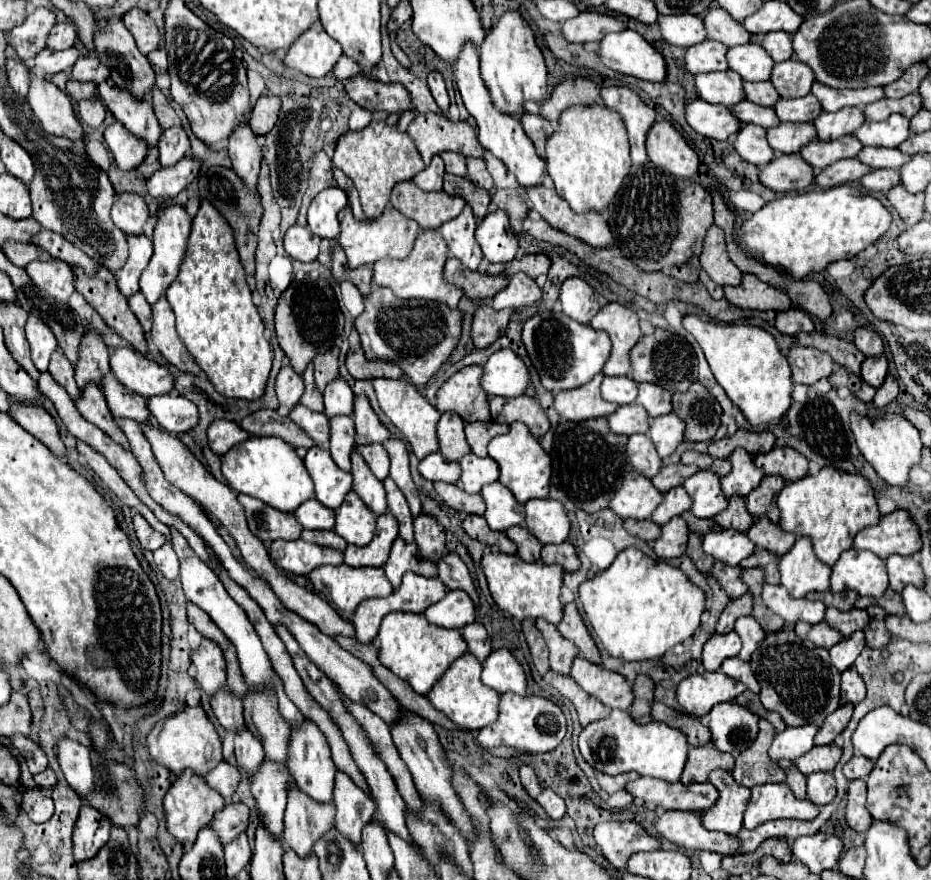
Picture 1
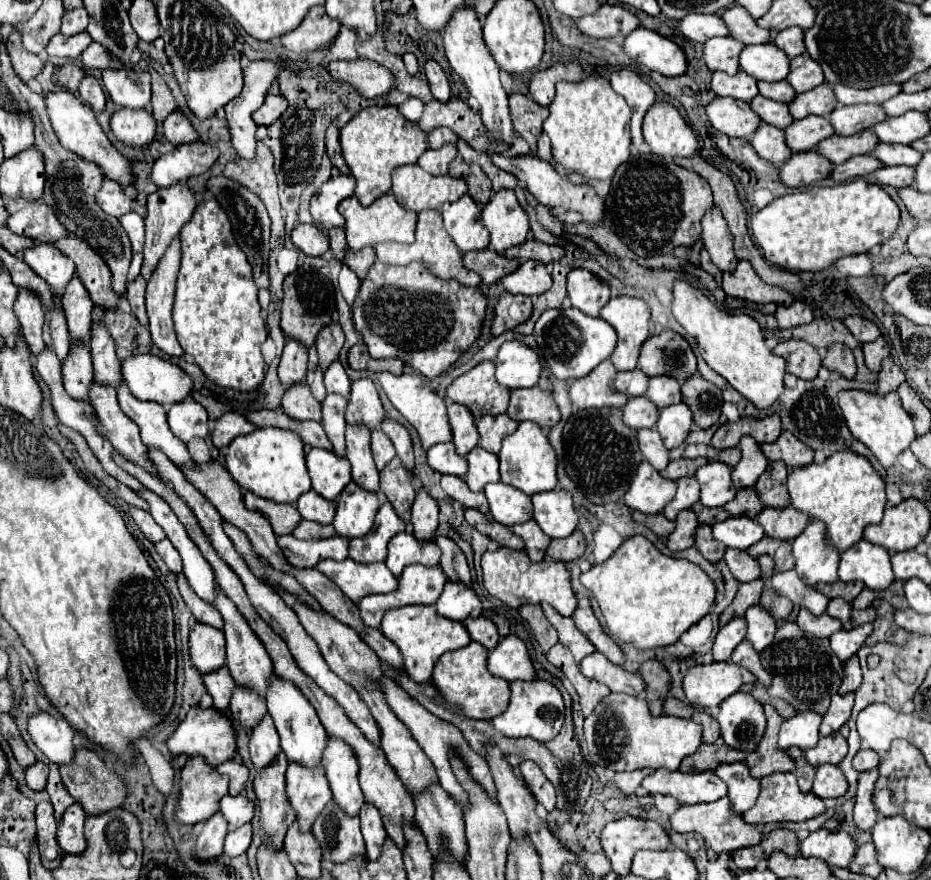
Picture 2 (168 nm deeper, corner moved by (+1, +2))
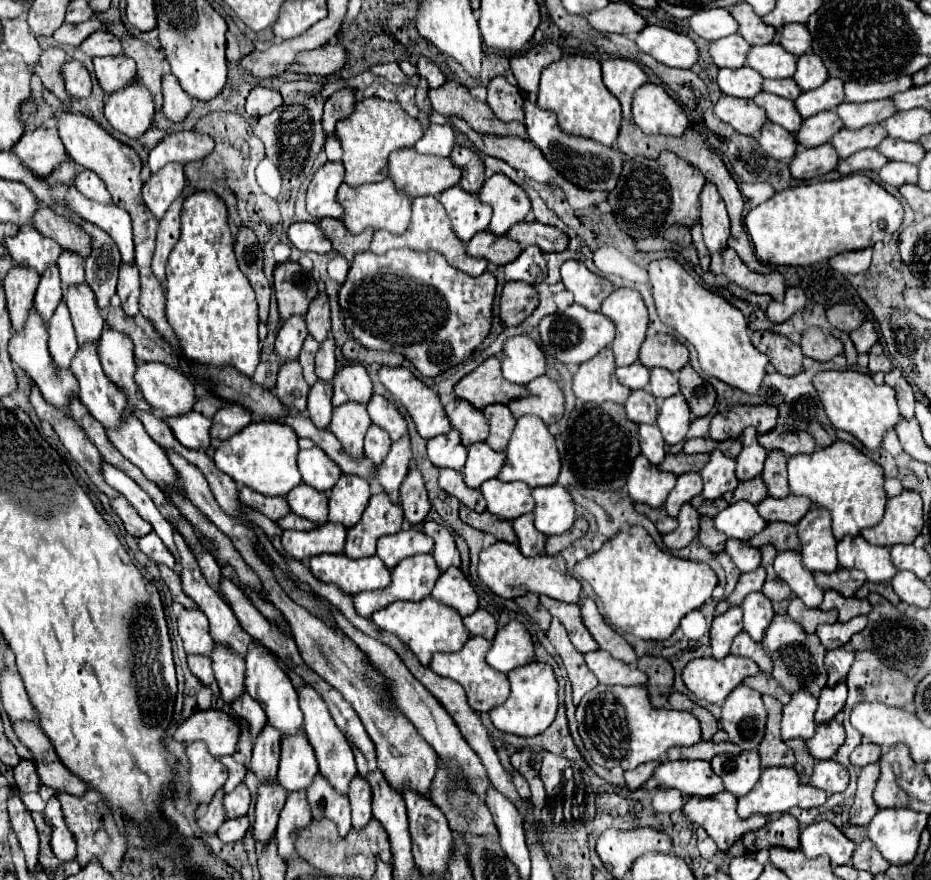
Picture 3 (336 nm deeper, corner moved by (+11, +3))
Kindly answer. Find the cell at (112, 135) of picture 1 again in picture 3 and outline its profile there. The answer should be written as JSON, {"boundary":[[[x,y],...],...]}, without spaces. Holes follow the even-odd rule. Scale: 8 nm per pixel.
{"boundary":[[[132,84],[124,92],[106,98],[104,116],[114,130],[130,138],[140,138],[152,124],[154,102],[142,84]]]}

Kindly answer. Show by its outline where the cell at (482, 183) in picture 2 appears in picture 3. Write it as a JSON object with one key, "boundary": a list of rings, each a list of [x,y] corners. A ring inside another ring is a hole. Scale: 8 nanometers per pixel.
{"boundary":[[[454,146],[450,160],[452,164],[456,164],[462,170],[460,188],[470,194],[476,194],[484,182],[484,164],[478,158],[478,154],[466,146]]]}

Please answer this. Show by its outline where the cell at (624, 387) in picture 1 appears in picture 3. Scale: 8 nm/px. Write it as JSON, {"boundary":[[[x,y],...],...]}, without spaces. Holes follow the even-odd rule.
{"boundary":[[[630,364],[626,368],[616,368],[616,378],[620,384],[624,384],[626,388],[630,390],[640,390],[648,384],[648,376],[650,376],[650,370],[644,368],[642,364]]]}

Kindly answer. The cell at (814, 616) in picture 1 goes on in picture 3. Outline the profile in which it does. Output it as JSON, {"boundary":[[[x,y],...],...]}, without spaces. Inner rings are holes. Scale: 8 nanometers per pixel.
{"boundary":[[[782,552],[774,560],[774,570],[780,580],[784,580],[792,592],[808,606],[818,608],[822,600],[822,590],[814,584],[812,572],[808,572],[804,566],[800,566],[800,554],[798,552]]]}

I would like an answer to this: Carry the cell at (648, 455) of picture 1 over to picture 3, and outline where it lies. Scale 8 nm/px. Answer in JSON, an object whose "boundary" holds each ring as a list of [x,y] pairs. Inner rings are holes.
{"boundary":[[[640,424],[640,448],[642,454],[652,462],[652,464],[660,464],[666,456],[666,444],[662,440],[662,434],[658,430],[658,426],[648,426],[648,424]]]}

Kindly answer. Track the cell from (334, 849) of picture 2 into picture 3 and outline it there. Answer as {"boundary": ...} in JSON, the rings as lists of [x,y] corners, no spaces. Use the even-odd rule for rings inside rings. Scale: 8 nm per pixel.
{"boundary":[[[316,776],[312,782],[312,788],[306,792],[308,804],[312,810],[312,820],[328,818],[338,826],[338,834],[346,836],[352,828],[350,824],[350,802],[348,796],[340,796],[330,784],[324,780],[324,776]]]}

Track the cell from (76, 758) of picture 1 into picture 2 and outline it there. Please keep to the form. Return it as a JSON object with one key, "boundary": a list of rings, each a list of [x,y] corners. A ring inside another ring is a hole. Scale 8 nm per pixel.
{"boundary":[[[38,711],[28,717],[28,733],[34,745],[56,765],[68,765],[74,757],[74,731],[52,711]]]}

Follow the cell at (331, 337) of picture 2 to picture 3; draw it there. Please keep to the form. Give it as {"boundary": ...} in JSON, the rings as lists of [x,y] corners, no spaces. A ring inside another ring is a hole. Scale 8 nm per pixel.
{"boundary":[[[324,292],[318,294],[318,298],[312,302],[312,308],[306,314],[306,326],[308,334],[316,342],[324,342],[330,334],[330,306],[328,306],[328,296]]]}

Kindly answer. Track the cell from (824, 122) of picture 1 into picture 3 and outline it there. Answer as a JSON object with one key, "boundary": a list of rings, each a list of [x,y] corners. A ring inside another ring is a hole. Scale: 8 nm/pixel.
{"boundary":[[[884,98],[884,100],[864,102],[864,104],[842,102],[834,112],[840,116],[844,128],[858,130],[858,128],[868,126],[868,124],[884,122],[888,116],[892,116],[896,112],[896,108],[892,108],[892,100],[890,98]]]}

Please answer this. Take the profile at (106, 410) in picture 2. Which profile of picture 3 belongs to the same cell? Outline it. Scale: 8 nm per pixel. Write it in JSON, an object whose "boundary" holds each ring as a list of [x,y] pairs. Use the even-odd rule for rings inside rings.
{"boundary":[[[80,348],[70,370],[80,384],[78,400],[106,430],[118,430],[124,420],[124,396],[108,384],[96,348]]]}

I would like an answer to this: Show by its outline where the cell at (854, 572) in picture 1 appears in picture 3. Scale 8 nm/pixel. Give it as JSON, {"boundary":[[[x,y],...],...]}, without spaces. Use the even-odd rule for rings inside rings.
{"boundary":[[[846,536],[838,542],[840,568],[856,568],[866,574],[868,582],[886,582],[896,570],[890,562],[890,548],[872,546],[862,536]]]}

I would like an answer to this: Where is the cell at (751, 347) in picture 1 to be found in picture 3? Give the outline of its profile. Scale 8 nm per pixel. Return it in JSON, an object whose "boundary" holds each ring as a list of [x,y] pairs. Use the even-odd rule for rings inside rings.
{"boundary":[[[664,258],[650,262],[648,274],[660,320],[672,326],[676,334],[684,336],[696,348],[702,370],[732,388],[738,388],[746,394],[756,394],[762,386],[770,360],[752,346],[748,324],[742,312],[724,298],[700,286],[676,260]]]}

